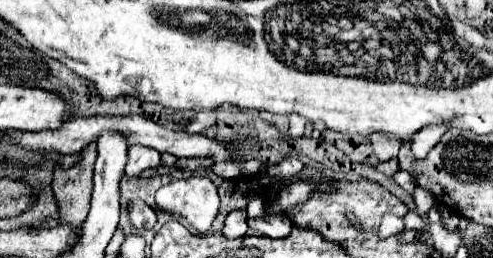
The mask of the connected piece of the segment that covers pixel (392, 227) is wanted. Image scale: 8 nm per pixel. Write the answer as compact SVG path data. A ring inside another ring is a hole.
M386 214L382 218L382 224L379 227L379 236L381 238L388 238L392 234L397 234L405 229L405 224L402 222L402 218L396 218L392 214Z

